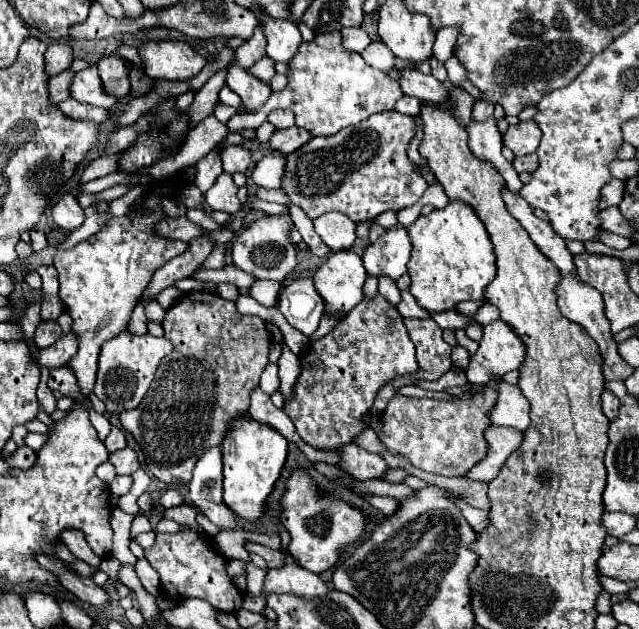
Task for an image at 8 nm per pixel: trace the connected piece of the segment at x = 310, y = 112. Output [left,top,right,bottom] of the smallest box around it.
[227,33,405,137]

